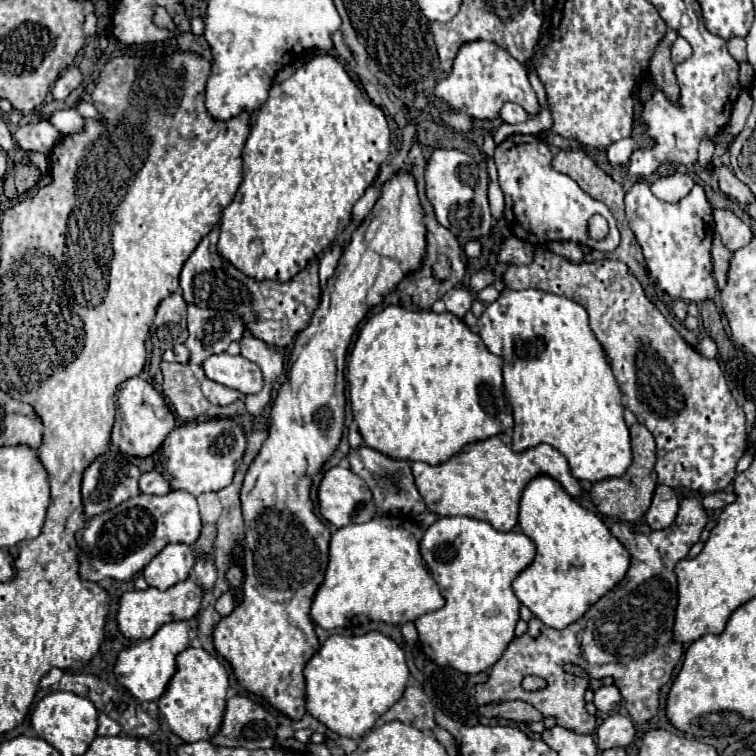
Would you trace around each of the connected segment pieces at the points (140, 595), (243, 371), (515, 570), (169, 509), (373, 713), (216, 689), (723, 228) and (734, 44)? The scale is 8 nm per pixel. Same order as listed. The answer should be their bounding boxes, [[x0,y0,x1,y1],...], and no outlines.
[[117,578,203,640],[203,352,263,394],[415,516,535,674],[79,490,201,582],[305,632,409,738],[157,646,229,742],[713,210,753,252],[727,38,747,62]]

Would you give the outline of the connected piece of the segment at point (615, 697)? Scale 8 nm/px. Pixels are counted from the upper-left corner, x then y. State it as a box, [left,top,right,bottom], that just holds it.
[595,684,621,712]

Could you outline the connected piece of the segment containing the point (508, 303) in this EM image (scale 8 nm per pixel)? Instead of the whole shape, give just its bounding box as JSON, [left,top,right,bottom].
[477,288,631,482]

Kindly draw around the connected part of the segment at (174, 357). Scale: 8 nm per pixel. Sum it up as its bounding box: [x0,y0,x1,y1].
[163,344,189,362]

